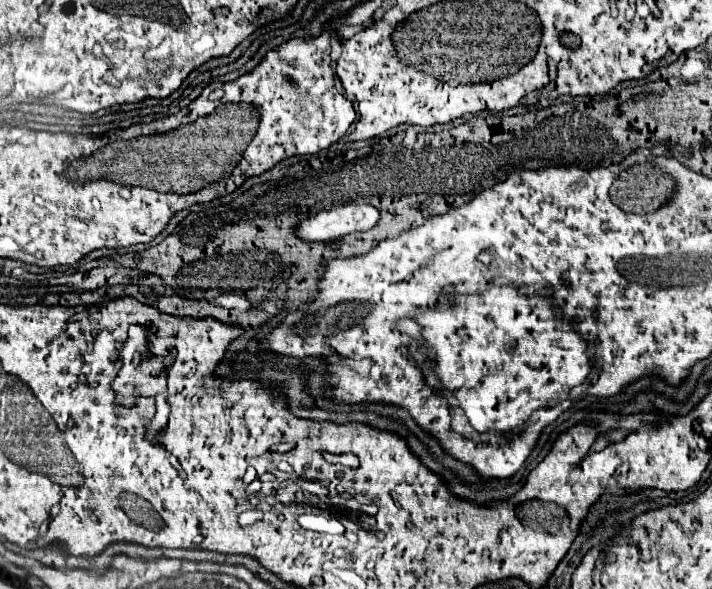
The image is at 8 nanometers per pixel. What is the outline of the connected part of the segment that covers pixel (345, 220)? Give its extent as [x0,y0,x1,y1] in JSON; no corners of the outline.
[294,204,378,242]

